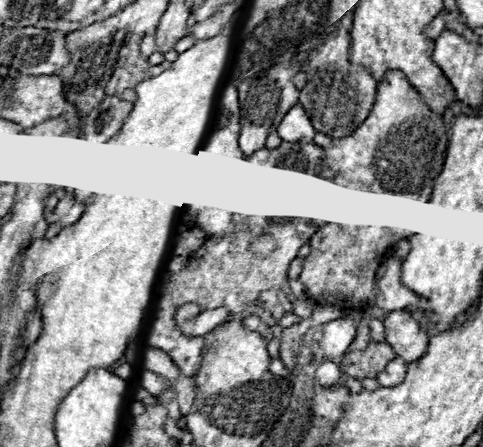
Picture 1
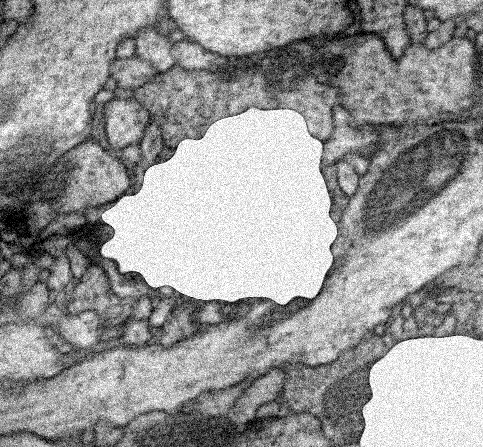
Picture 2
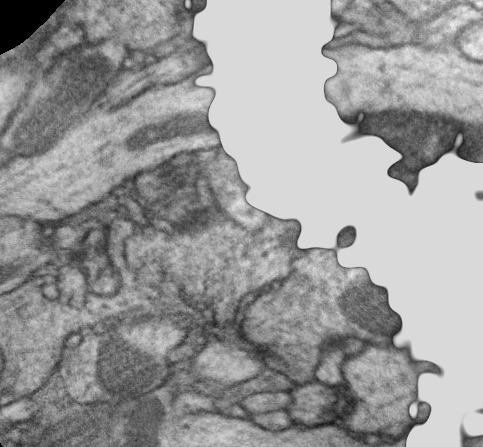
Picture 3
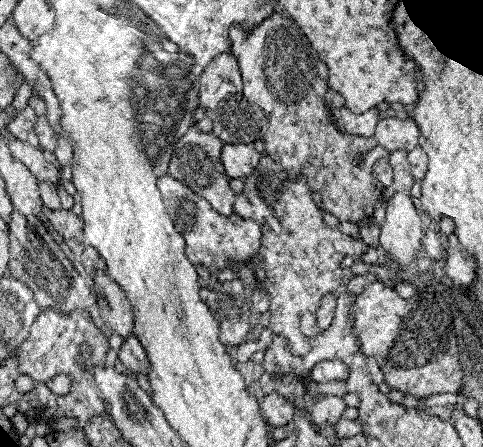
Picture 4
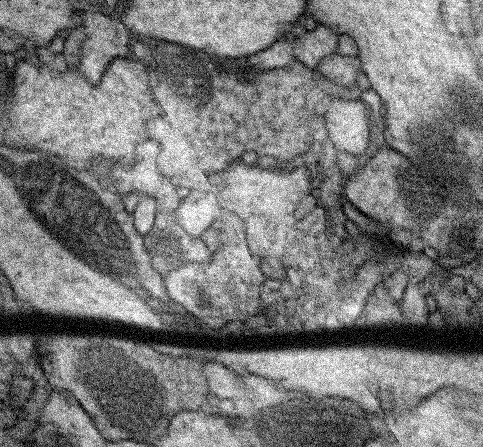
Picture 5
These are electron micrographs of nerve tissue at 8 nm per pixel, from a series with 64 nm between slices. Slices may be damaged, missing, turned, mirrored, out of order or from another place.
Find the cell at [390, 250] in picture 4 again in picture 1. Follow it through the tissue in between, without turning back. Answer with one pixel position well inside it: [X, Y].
[338, 333]

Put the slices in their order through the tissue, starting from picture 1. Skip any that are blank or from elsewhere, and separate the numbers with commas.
1, 4, 3, 5, 2

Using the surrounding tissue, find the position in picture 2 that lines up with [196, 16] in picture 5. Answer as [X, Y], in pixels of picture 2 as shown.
[278, 15]

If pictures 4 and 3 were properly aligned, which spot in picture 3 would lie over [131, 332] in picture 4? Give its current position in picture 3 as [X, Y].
[156, 80]

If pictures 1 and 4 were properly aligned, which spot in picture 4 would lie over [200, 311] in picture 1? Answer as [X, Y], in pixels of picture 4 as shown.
[312, 310]

